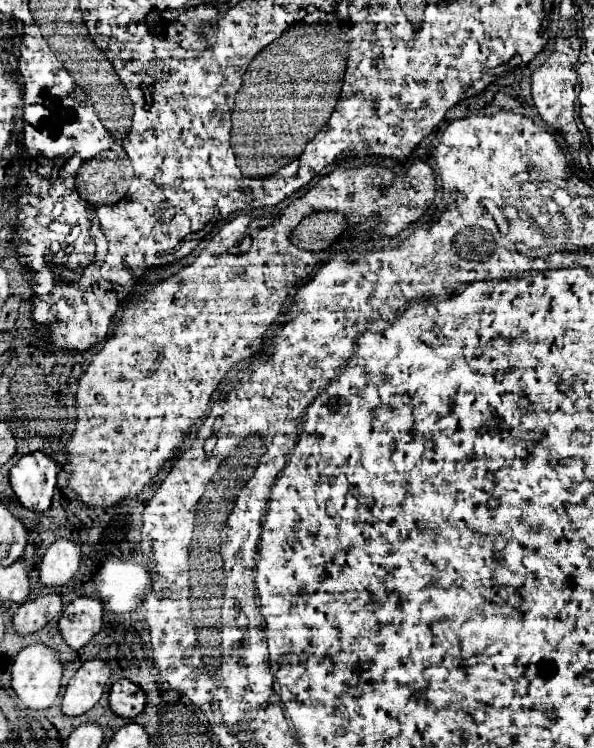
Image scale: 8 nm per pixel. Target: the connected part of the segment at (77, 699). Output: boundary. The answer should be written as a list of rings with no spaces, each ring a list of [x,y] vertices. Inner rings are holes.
[[[105,659],[85,661],[65,689],[65,697],[61,703],[63,713],[75,717],[89,711],[109,689],[111,675],[113,669]]]

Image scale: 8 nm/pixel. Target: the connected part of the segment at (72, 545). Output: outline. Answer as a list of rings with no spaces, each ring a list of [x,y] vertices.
[[[59,539],[47,549],[39,567],[39,579],[45,587],[65,585],[79,571],[79,563],[81,545],[71,539]]]

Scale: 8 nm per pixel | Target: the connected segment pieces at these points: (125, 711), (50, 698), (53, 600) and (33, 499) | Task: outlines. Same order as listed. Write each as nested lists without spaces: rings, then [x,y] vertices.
[[[119,679],[117,683],[111,685],[109,691],[109,701],[111,701],[111,709],[121,715],[121,717],[137,717],[147,703],[147,693],[143,693],[141,687],[137,687],[135,683],[131,683],[129,679]]]
[[[31,643],[19,651],[19,655],[13,661],[11,669],[11,687],[21,697],[25,707],[29,709],[45,709],[51,707],[57,699],[57,693],[61,689],[61,677],[63,677],[63,663],[59,659],[59,653],[43,643]]]
[[[45,593],[31,601],[25,601],[19,605],[19,609],[13,615],[15,631],[21,635],[33,633],[33,631],[45,627],[61,611],[63,611],[63,603],[57,593]]]
[[[43,451],[23,455],[11,467],[11,487],[21,505],[33,511],[47,511],[57,485],[59,465]]]

